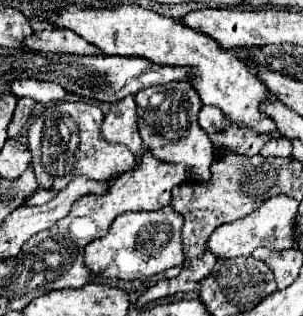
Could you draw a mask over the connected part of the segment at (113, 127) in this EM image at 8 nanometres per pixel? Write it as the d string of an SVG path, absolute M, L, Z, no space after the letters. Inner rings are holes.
M133 96L111 104L103 120L103 136L111 144L125 144L135 156L141 154L141 136L137 130L137 114Z

